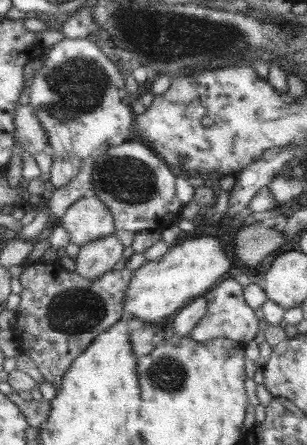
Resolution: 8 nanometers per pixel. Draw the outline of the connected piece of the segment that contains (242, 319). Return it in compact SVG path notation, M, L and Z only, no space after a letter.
M225 279L225 282L217 283L207 297L207 308L199 321L193 326L188 337L194 340L207 341L218 337L226 337L242 345L246 341L251 341L259 329L259 323L253 314L253 310L244 302L242 297L242 287L234 279Z

